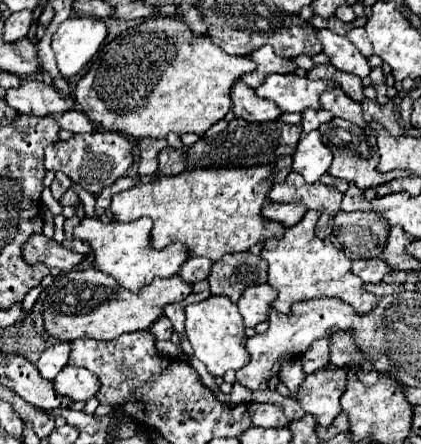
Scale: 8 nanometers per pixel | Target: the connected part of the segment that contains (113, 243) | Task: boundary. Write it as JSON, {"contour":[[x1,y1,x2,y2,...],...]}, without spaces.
{"contour":[[83,217,81,223,75,227,73,235,77,239,83,239,91,245,93,257,95,257,95,269,105,271,111,275,121,287,129,291,139,291,145,287,145,283,151,283,155,277,169,277,179,271,179,267,187,261,187,249,183,245,171,245,161,251,149,247,149,233,151,233,151,219,141,217,131,223,119,223,113,221,109,225,101,223,97,217]]}

